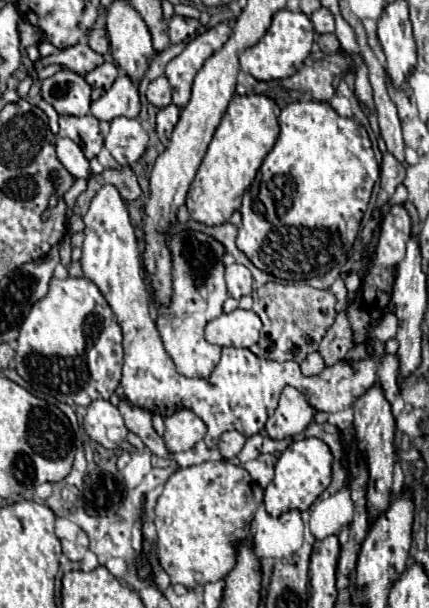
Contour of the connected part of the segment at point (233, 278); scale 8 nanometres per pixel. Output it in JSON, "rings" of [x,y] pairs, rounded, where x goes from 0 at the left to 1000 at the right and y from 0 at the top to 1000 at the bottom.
{"rings":[[[541,433],[527,439],[527,472],[531,472],[531,485],[545,492],[559,492],[569,485],[587,482],[587,449],[555,433]]]}

